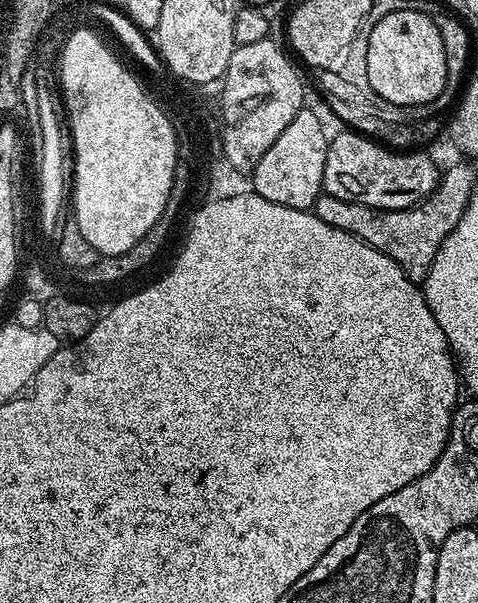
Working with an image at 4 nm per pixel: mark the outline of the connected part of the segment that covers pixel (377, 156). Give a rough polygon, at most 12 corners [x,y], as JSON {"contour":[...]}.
{"contour":[[358,131],[329,139],[324,194],[414,207],[443,178],[421,149]]}

